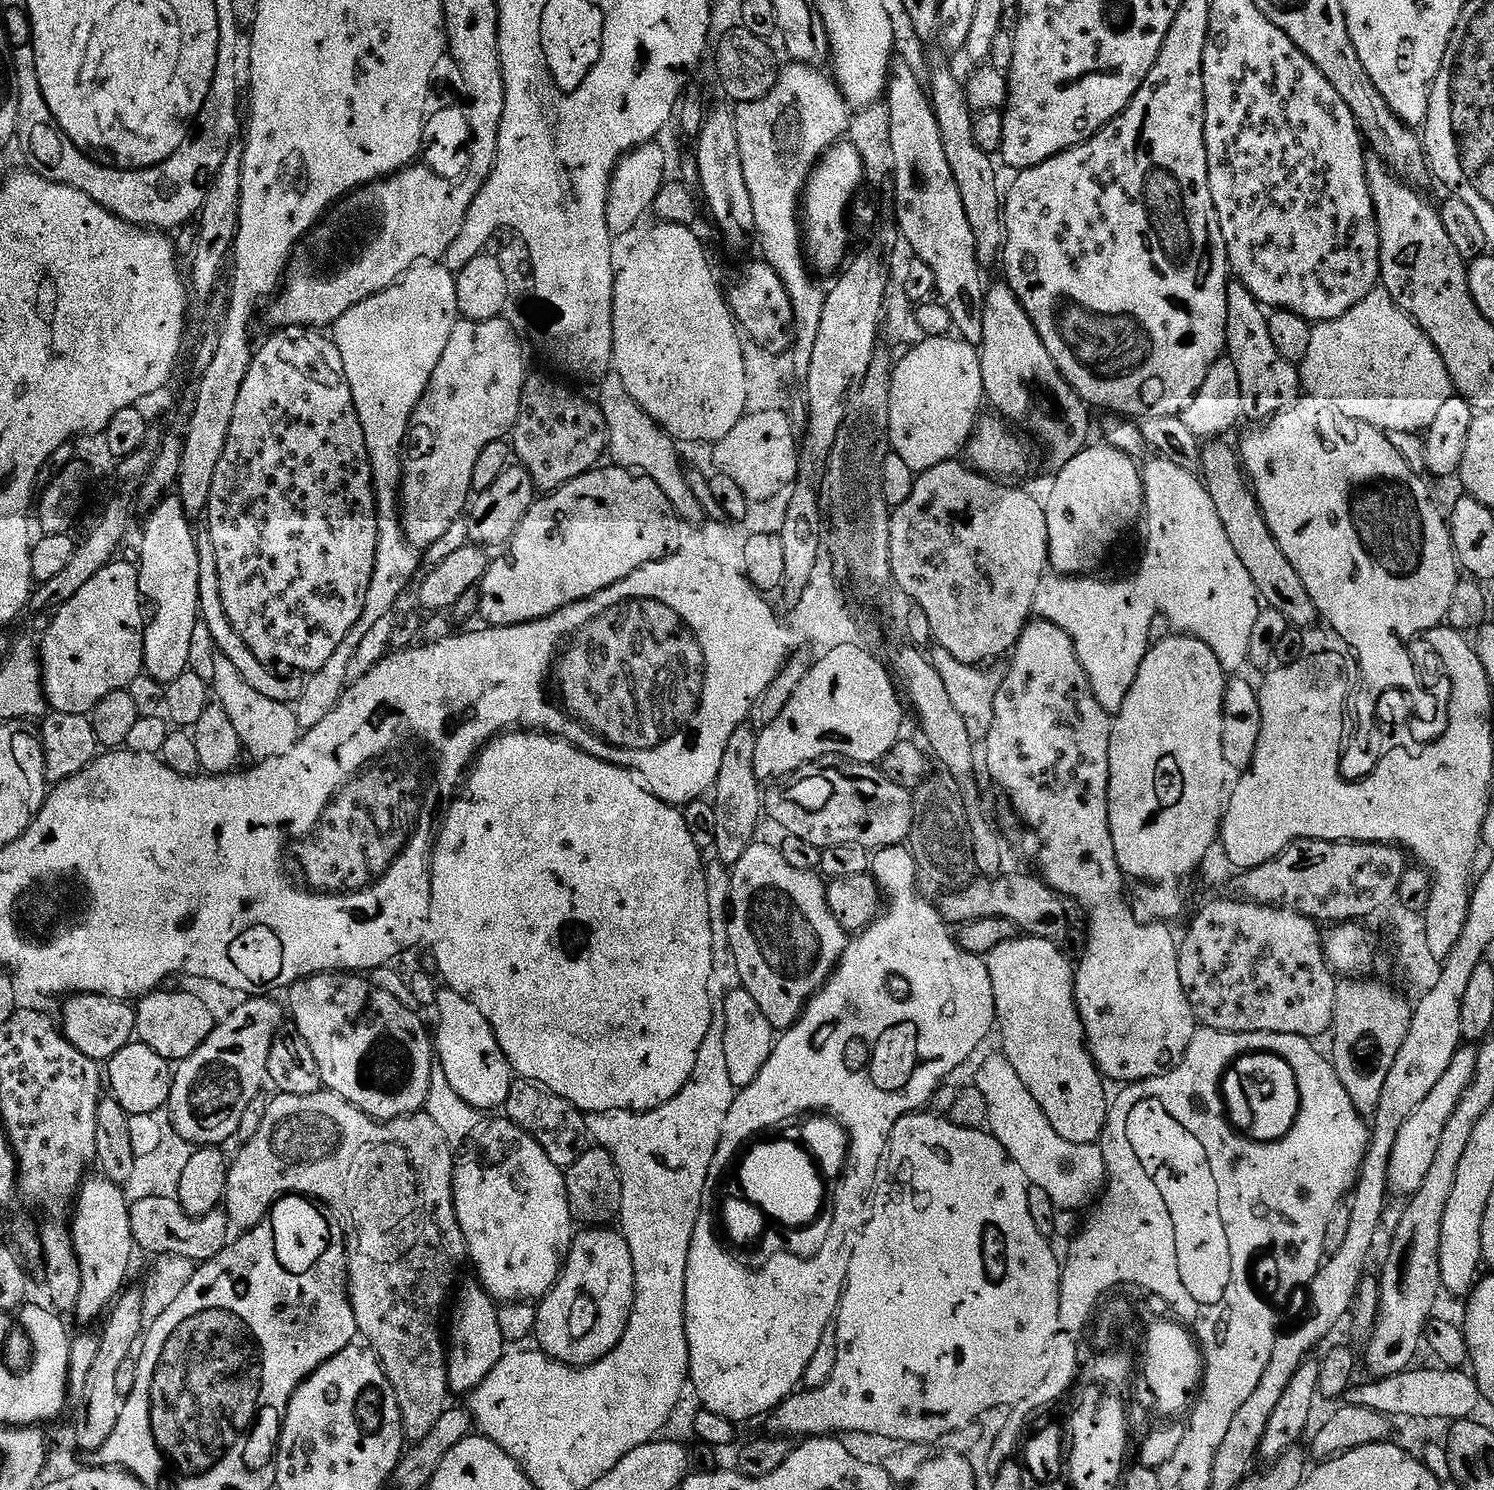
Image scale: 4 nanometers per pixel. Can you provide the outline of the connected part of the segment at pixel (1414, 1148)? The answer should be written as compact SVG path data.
M1461 1046L1454 1054L1450 1066L1446 1066L1446 1074L1442 1074L1441 1080L1434 1085L1434 1090L1426 1094L1418 1110L1414 1110L1414 1114L1410 1114L1410 1118L1402 1126L1392 1155L1390 1176L1393 1181L1419 1182L1424 1179L1426 1170L1430 1170L1430 1162L1434 1162L1434 1150L1438 1150L1438 1141L1442 1138L1442 1130L1446 1128L1446 1122L1450 1120L1450 1114L1454 1112L1454 1106L1462 1098L1466 1086L1470 1086L1472 1081L1476 1069L1476 1053L1475 1047Z

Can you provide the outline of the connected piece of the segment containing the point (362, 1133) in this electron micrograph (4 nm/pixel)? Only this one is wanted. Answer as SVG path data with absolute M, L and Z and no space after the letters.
M321 1090L314 1094L276 1094L273 1097L273 1100L268 1104L268 1109L264 1112L264 1117L260 1120L260 1125L258 1123L255 1125L252 1137L243 1141L242 1147L244 1149L237 1154L236 1161L231 1161L222 1201L223 1211L228 1213L229 1221L235 1227L237 1224L240 1230L247 1230L261 1224L271 1213L273 1204L280 1197L289 1194L303 1194L323 1202L329 1209L337 1208L341 1212L341 1214L339 1213L341 1217L349 1216L352 1219L352 1224L356 1227L357 1234L360 1235L349 1235L346 1240L348 1250L348 1291L352 1297L352 1309L354 1310L356 1327L359 1335L361 1337L365 1336L369 1340L367 1343L370 1345L371 1351L375 1352L376 1357L380 1359L380 1364L384 1367L384 1373L388 1375L388 1381L392 1383L392 1388L396 1391L398 1406L400 1407L400 1422L404 1425L405 1441L415 1442L426 1438L426 1434L430 1434L434 1422L438 1422L438 1418L450 1404L450 1400L448 1400L448 1396L450 1397L448 1354L442 1328L439 1328L440 1311L443 1310L444 1303L446 1303L445 1308L449 1303L450 1293L457 1283L456 1271L463 1264L466 1264L468 1254L468 1243L464 1240L462 1230L458 1226L458 1218L454 1210L454 1198L452 1197L453 1145L444 1137L442 1130L438 1130L434 1118L430 1118L427 1111L424 1110L407 1118L391 1118L392 1120L386 1121L385 1124L379 1124L378 1121L371 1120L368 1117L371 1115L365 1109L358 1108L355 1104L351 1104L348 1100L342 1099L341 1096L335 1096L334 1093L327 1090Z

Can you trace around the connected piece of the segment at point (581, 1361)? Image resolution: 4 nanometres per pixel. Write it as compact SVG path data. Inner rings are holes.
M588 1226L577 1231L572 1237L572 1247L568 1249L560 1277L552 1289L539 1301L536 1309L535 1339L540 1339L539 1347L554 1360L569 1366L583 1366L604 1356L620 1338L632 1313L632 1303L636 1297L634 1262L630 1246L619 1231L608 1226Z

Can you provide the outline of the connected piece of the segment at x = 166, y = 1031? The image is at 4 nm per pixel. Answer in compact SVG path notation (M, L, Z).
M152 990L139 997L135 1005L136 1030L139 1043L150 1046L169 1062L185 1060L198 1048L214 1027L212 1012L192 992L164 992Z

